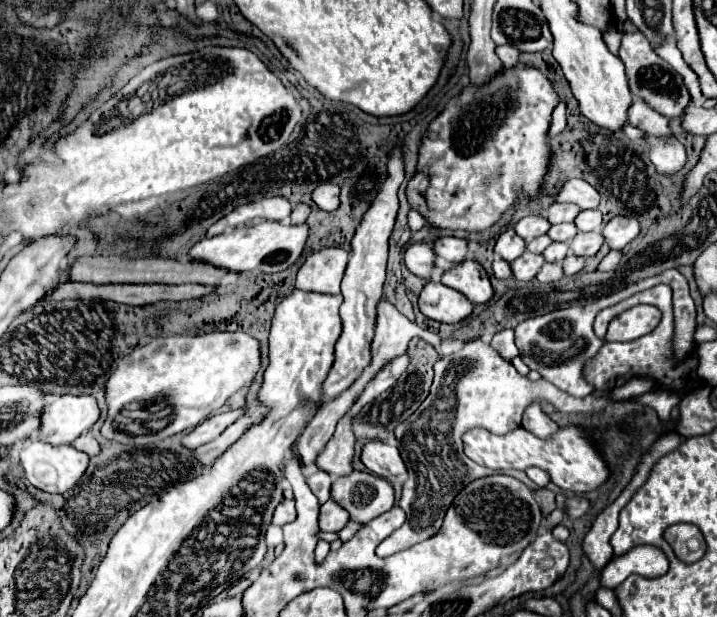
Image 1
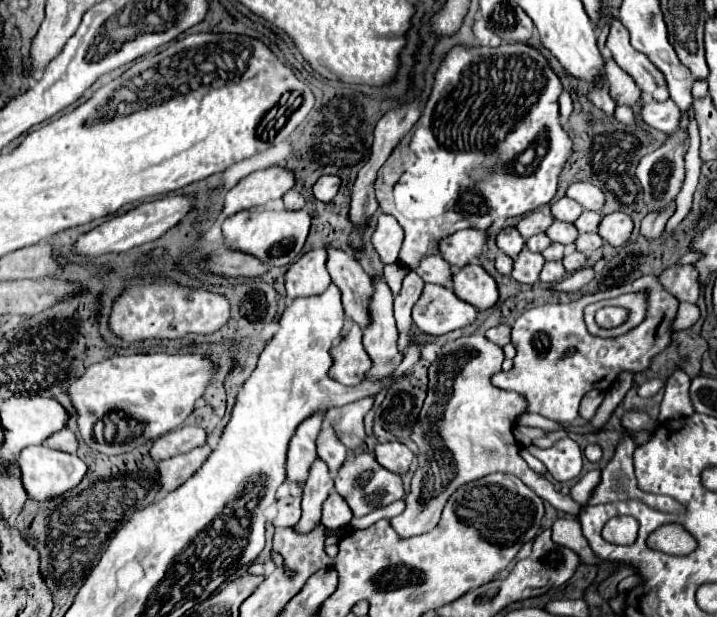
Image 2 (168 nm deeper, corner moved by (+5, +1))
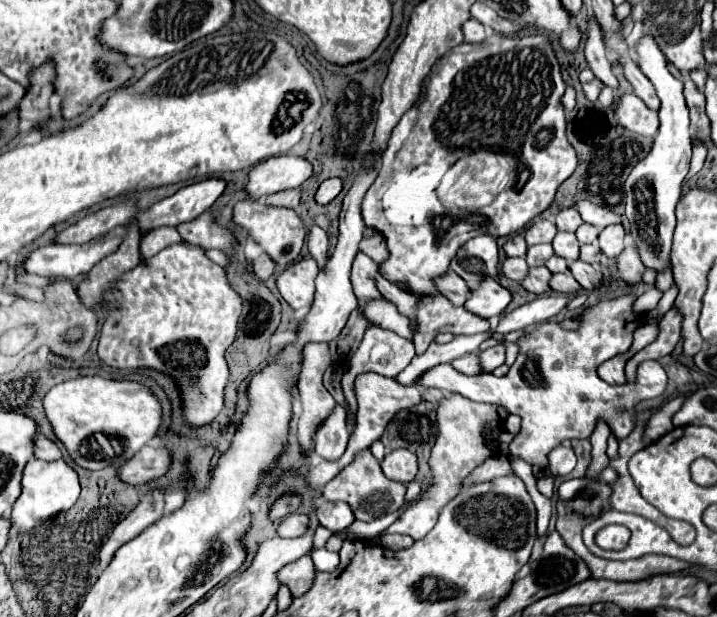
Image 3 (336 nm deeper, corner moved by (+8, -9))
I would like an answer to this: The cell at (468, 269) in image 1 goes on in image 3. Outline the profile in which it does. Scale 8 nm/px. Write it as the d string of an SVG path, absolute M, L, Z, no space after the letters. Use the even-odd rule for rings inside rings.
M485 279L479 285L479 289L471 293L471 299L467 299L465 309L471 313L477 313L479 317L491 319L491 317L501 315L507 309L507 305L511 303L511 299L513 299L511 291L505 289L499 281Z

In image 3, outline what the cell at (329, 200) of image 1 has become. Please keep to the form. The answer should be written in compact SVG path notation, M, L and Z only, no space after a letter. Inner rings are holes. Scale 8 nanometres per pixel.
M331 177L331 179L327 179L327 181L323 181L323 183L319 185L317 195L315 195L315 201L317 201L319 205L327 205L327 203L331 203L339 193L341 193L341 179Z

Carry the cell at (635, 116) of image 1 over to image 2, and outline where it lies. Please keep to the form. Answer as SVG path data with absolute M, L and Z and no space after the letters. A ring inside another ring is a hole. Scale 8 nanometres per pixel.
M606 59L606 77L610 83L610 97L618 105L626 105L626 107L640 105L640 101L642 101L640 89L632 81L632 77L626 71L622 71L612 59Z

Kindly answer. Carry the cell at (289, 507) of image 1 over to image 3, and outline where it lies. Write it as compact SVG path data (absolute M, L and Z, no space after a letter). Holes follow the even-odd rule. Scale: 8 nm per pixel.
M295 513L279 523L277 533L279 537L301 537L307 533L307 527L309 527L309 517Z

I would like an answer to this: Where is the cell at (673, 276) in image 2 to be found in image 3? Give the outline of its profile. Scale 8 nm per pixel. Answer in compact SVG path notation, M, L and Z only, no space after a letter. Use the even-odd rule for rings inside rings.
M649 287L645 293L641 293L641 295L635 299L635 303L633 303L633 311L639 313L639 315L647 315L649 311L653 311L653 309L657 307L661 295L663 295L663 293L661 293L659 289Z

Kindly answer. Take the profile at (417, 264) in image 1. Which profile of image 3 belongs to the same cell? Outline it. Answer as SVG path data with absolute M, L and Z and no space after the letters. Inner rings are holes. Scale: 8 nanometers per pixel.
M449 271L443 279L437 279L437 287L455 305L463 305L471 295L471 289L467 287L465 279L459 277L455 271Z

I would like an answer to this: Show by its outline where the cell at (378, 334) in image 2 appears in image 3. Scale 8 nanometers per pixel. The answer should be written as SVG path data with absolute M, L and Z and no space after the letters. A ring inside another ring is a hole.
M359 251L353 263L353 273L351 273L351 281L355 287L355 295L359 299L359 307L363 305L363 299L375 299L375 295L379 295L375 287L377 271L379 271L379 265L369 255Z

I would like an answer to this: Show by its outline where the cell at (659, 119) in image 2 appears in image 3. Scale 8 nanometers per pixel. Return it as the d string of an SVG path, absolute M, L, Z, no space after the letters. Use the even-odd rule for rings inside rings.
M627 93L615 103L615 117L625 129L637 135L643 137L657 135L657 127L659 127L657 113L651 111L635 93Z

